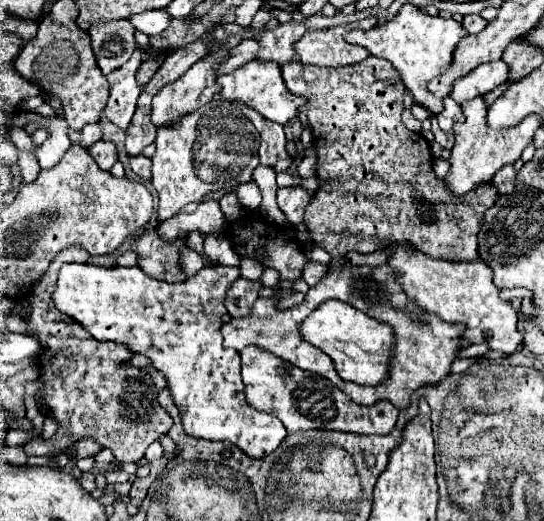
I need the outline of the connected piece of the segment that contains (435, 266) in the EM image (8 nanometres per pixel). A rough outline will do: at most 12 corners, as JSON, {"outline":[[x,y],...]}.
{"outline":[[385,246],[405,294],[463,340],[513,354],[517,312],[485,262]]}

